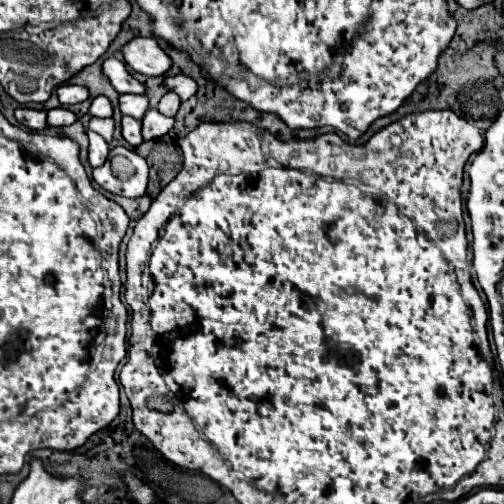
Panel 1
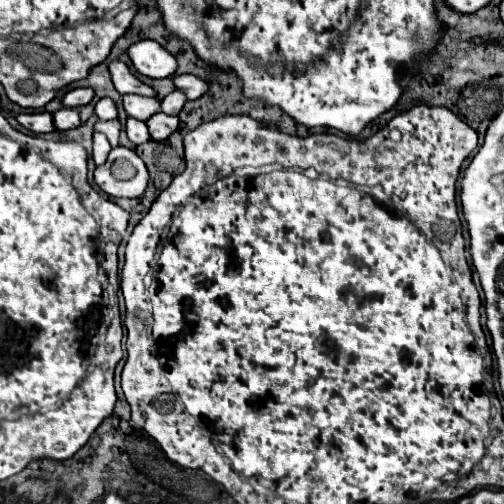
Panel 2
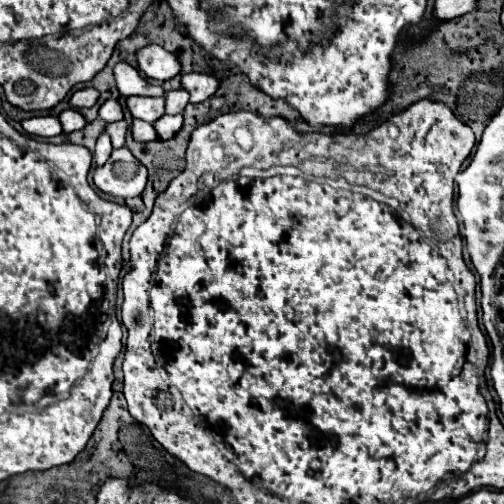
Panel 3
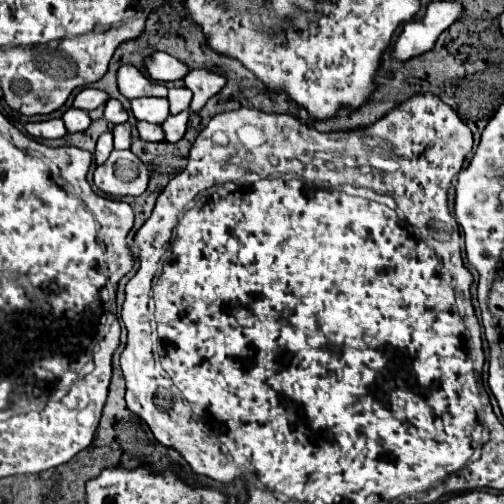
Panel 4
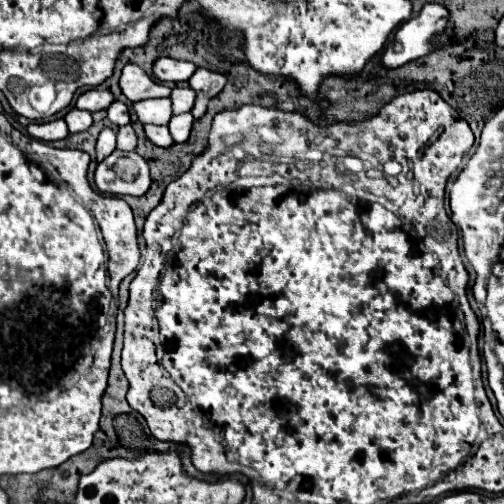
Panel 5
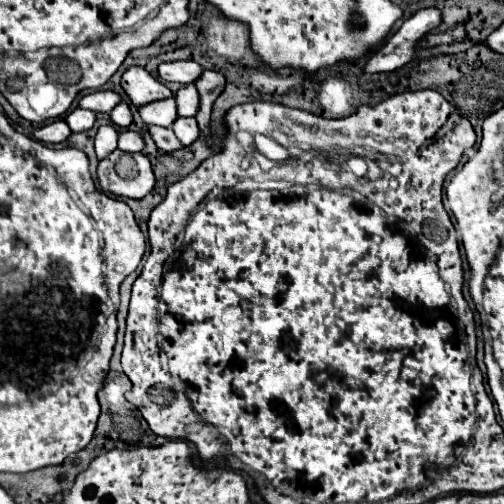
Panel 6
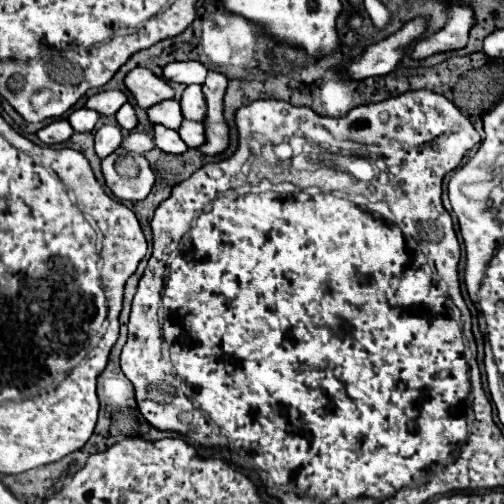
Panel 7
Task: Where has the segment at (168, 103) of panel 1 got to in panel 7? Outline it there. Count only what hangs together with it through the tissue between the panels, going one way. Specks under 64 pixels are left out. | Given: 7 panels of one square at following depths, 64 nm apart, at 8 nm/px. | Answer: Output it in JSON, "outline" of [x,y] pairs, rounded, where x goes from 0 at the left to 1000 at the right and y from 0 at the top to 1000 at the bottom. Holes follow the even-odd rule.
{"outline":[[[373,171],[361,187],[361,226],[369,238],[385,238],[385,242],[397,242],[405,246],[405,230],[409,230],[409,198],[405,198],[405,187],[401,187],[401,175],[397,171]]]}

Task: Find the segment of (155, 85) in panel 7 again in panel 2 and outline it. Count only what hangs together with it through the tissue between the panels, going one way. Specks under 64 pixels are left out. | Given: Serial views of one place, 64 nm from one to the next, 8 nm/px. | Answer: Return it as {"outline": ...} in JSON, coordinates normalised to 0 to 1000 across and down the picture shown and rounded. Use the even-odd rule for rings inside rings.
{"outline":[[[230,119],[218,127],[218,147],[230,179],[246,187],[278,187],[278,190],[310,190],[310,179],[286,167],[246,123]]]}

